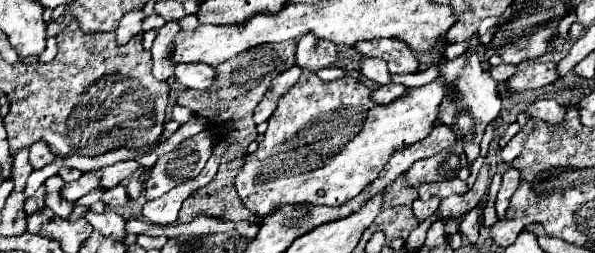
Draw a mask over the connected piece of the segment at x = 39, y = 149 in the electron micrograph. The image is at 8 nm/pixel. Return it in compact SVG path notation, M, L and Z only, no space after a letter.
M44 141L34 143L34 145L30 147L30 165L32 165L34 169L40 169L40 167L52 163L52 161L54 161L54 153L50 151L50 147L48 147Z

